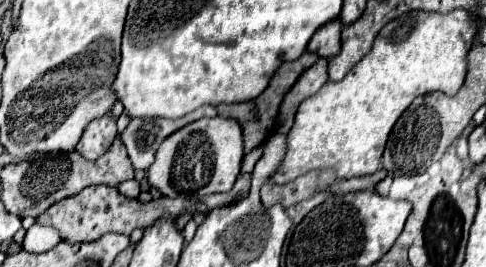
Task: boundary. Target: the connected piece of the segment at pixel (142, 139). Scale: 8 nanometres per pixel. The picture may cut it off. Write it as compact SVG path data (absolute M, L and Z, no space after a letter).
M203 105L181 119L157 119L157 117L131 119L127 129L121 133L121 139L129 151L133 167L147 171L155 161L155 151L169 135L173 135L177 129L185 127L187 123L193 123L201 117L215 117L215 115L217 111L213 105Z

